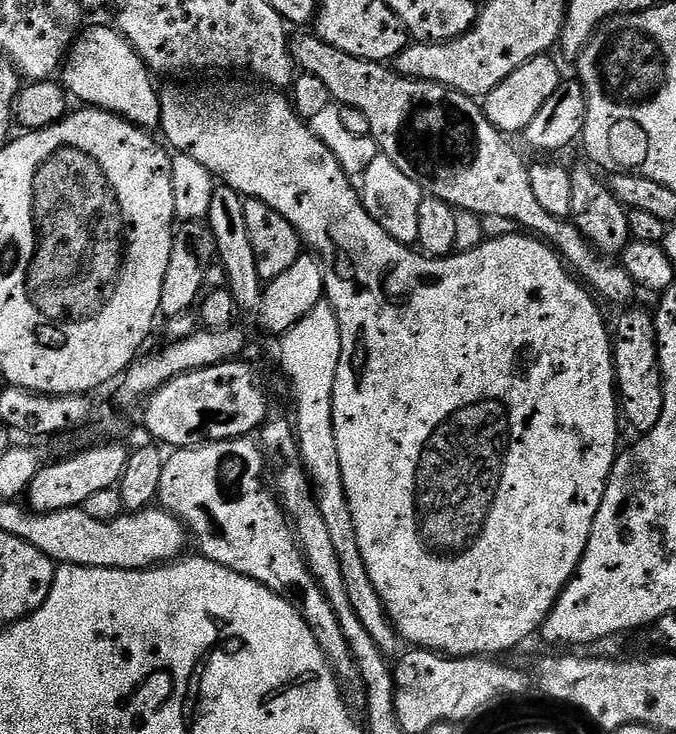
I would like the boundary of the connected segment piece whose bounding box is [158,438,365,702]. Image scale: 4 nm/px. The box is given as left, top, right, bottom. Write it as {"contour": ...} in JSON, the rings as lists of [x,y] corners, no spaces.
{"contour":[[[251,439],[220,440],[217,444],[173,451],[168,456],[166,470],[162,470],[158,504],[183,522],[204,559],[226,566],[246,578],[254,578],[290,602],[310,626],[336,679],[341,685],[354,684],[356,687],[347,689],[347,699],[352,702],[365,699],[363,687],[356,686],[360,684],[358,662],[354,662],[350,642],[346,642],[346,634],[342,634],[338,614],[334,614],[334,606],[330,606],[322,586],[310,570],[295,528],[266,483],[264,453]]]}

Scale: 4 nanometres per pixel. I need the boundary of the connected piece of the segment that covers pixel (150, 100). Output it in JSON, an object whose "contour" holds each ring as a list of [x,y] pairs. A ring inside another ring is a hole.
{"contour":[[[115,27],[81,31],[62,65],[63,76],[63,87],[71,95],[73,92],[81,105],[113,112],[145,130],[159,129],[160,92],[152,85],[153,73],[148,71],[132,43]]]}

